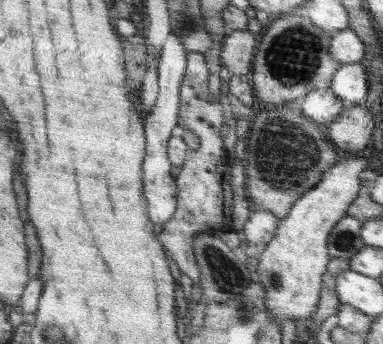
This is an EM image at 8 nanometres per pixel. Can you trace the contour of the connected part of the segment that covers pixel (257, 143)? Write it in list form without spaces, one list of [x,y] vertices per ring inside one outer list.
[[[279,105],[278,109],[264,111],[262,115],[256,117],[252,135],[248,134],[247,137],[244,159],[246,196],[255,209],[271,211],[280,220],[289,215],[293,204],[309,189],[316,187],[324,178],[324,173],[330,171],[338,161],[338,153],[318,131],[318,123],[306,117],[297,105]]]

